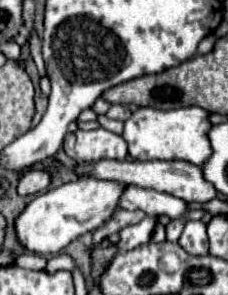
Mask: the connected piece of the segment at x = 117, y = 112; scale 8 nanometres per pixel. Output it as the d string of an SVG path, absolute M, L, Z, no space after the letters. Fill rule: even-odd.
M111 105L111 109L107 111L109 119L119 119L119 121L127 121L131 117L131 111L125 105Z

